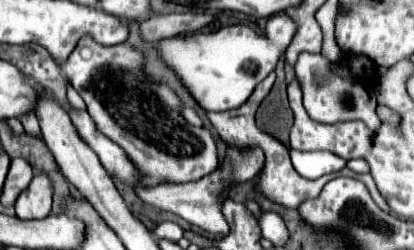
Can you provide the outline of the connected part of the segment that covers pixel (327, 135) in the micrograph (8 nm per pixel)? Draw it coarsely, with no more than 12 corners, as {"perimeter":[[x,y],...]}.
{"perimeter":[[301,85],[289,87],[291,147],[359,159],[373,131],[363,121],[315,123],[301,103]]}

